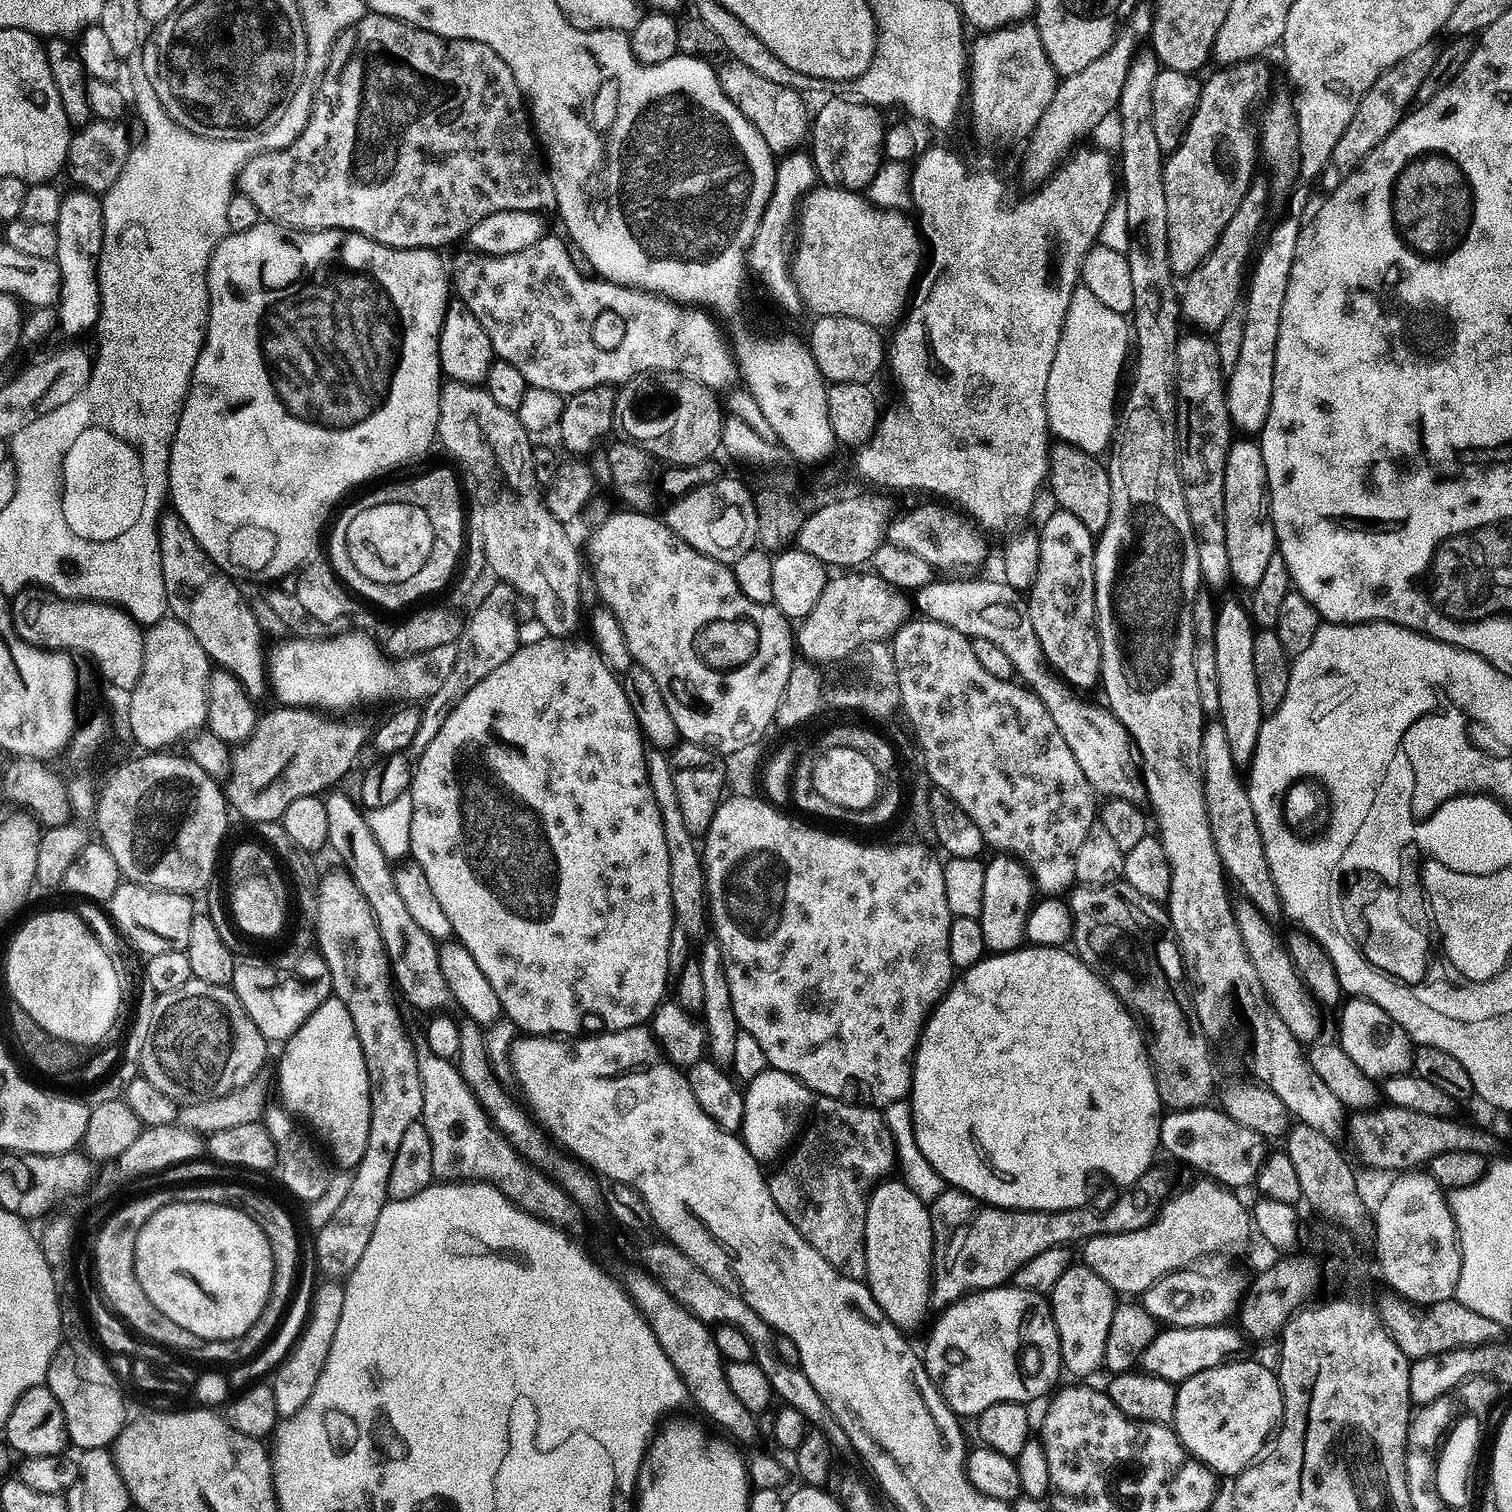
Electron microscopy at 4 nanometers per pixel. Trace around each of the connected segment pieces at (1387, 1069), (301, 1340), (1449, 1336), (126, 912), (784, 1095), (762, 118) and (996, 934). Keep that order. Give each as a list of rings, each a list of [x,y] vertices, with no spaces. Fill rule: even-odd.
[[[1348,998],[1343,1001],[1339,1012],[1339,1046],[1362,1074],[1375,1082],[1382,1082],[1387,1076],[1412,1072],[1414,1041],[1398,1022],[1394,1022],[1394,1018],[1390,1018],[1390,1014],[1386,1014],[1386,1010],[1382,1010],[1382,1006],[1363,998]]]
[[[323,1282],[316,1288],[312,1296],[312,1317],[308,1325],[303,1325],[294,1347],[288,1355],[276,1365],[270,1376],[274,1390],[274,1403],[278,1406],[281,1418],[289,1418],[298,1414],[302,1406],[306,1406],[306,1398],[314,1394],[314,1386],[318,1386],[318,1378],[322,1374],[322,1366],[326,1366],[326,1354],[330,1354],[330,1342],[334,1342],[334,1334],[338,1331],[338,1318],[342,1318],[342,1302],[344,1286],[340,1282]]]
[[[1388,1294],[1388,1297],[1378,1304],[1378,1311],[1384,1328],[1392,1335],[1396,1345],[1408,1353],[1409,1361],[1459,1348],[1478,1348],[1483,1344],[1495,1344],[1502,1335],[1501,1326],[1494,1322],[1494,1318],[1486,1318],[1486,1314],[1470,1310],[1455,1298],[1427,1306],[1409,1307],[1405,1301]]]
[[[121,882],[106,902],[106,911],[120,935],[128,941],[133,953],[147,958],[170,950],[187,949],[190,922],[194,915],[193,897],[183,892],[167,892],[141,884]]]
[[[768,1066],[756,1078],[747,1081],[743,1094],[742,1139],[745,1146],[748,1147],[753,1158],[758,1161],[767,1162],[767,1160],[776,1159],[779,1161],[801,1135],[814,1108],[814,1093],[790,1074],[779,1072],[776,1068]]]
[[[728,59],[718,68],[720,85],[726,98],[730,98],[730,102],[738,106],[740,113],[754,125],[758,134],[762,134],[766,146],[773,154],[787,154],[799,149],[803,145],[800,143],[803,140],[805,143],[810,132],[810,108],[808,112],[807,106],[804,105],[805,97],[793,88],[778,86],[778,82],[762,78],[762,74],[754,74],[754,70],[750,70],[750,66],[746,66],[743,60]]]
[[[996,854],[984,865],[982,882],[982,910],[978,917],[989,953],[1012,952],[1025,943],[1024,927],[1038,889],[1034,876],[1023,859],[1011,854]],[[1033,895],[1033,896],[1032,896]]]

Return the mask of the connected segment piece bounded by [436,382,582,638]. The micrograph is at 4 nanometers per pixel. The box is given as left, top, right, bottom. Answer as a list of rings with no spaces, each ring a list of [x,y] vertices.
[[[448,382],[440,389],[440,409],[438,410],[436,435],[439,443],[444,443],[445,450],[448,451],[454,459],[461,460],[461,462],[468,467],[469,474],[476,479],[476,484],[480,487],[480,500],[484,503],[484,509],[480,512],[480,536],[484,539],[484,556],[488,559],[489,564],[487,564],[487,567],[491,569],[501,581],[512,584],[521,597],[528,597],[532,600],[532,605],[536,611],[536,619],[542,622],[542,626],[546,626],[549,637],[571,637],[573,635],[571,632],[580,624],[580,613],[582,613],[578,590],[578,578],[582,567],[582,561],[580,561],[579,554],[576,553],[575,546],[572,545],[571,538],[564,533],[566,532],[565,527],[551,516],[548,512],[545,501],[542,499],[542,492],[535,480],[534,466],[532,464],[532,451],[534,449],[534,444],[533,442],[531,443],[528,441],[531,440],[530,433],[522,426],[519,415],[517,415],[515,411],[503,409],[502,406],[498,406],[483,387],[475,384]]]

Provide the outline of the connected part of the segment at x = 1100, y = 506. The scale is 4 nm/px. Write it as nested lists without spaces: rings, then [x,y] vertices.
[[[1056,442],[1049,449],[1049,489],[1061,511],[1074,514],[1093,534],[1103,532],[1110,516],[1110,482],[1105,465],[1097,457],[1071,444]]]

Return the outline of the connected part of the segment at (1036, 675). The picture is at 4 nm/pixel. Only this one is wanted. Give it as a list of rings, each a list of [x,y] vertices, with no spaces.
[[[933,580],[926,586],[919,589],[914,594],[914,608],[921,617],[925,619],[942,622],[943,625],[950,626],[951,629],[958,630],[963,636],[969,639],[987,638],[1000,646],[1009,657],[1011,665],[1014,666],[1016,676],[1043,702],[1047,713],[1050,714],[1054,724],[1058,726],[1058,732],[1066,741],[1066,746],[1070,747],[1076,762],[1080,765],[1084,776],[1086,776],[1093,791],[1104,798],[1120,797],[1132,800],[1141,791],[1142,784],[1139,779],[1132,777],[1134,772],[1134,754],[1130,745],[1130,740],[1124,727],[1120,725],[1111,709],[1100,706],[1080,706],[1074,698],[1075,691],[1060,680],[1055,673],[1049,672],[1047,663],[1041,654],[1041,644],[1034,633],[1033,622],[1030,620],[1028,603],[1023,593],[1017,591],[1003,580]]]

